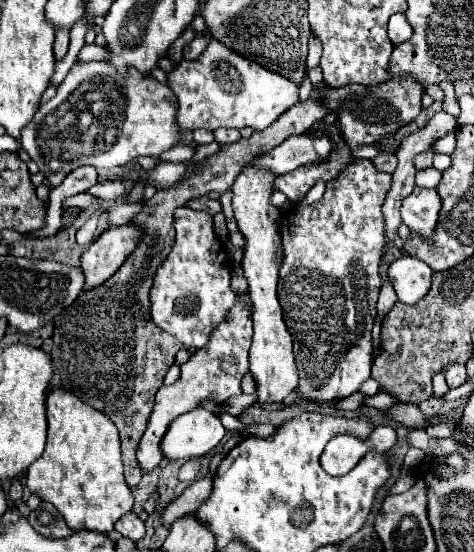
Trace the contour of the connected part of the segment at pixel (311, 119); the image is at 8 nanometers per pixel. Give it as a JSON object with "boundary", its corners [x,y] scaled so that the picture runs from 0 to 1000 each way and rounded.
{"boundary":[[[662,158],[646,183],[612,194],[582,223],[574,223],[574,230],[536,237],[527,252],[506,252],[477,263],[401,324],[376,332],[371,339],[329,346],[329,353],[312,361],[304,379],[283,393],[283,404],[300,408],[308,418],[291,451],[224,513],[173,531],[114,578],[105,643],[118,672],[127,676],[131,697],[177,730],[215,745],[253,777],[262,864],[274,882],[287,882],[300,868],[300,846],[287,832],[287,810],[308,781],[325,737],[325,716],[342,701],[342,687],[367,658],[371,639],[384,632],[380,618],[321,589],[312,542],[329,484],[350,469],[367,440],[367,379],[392,371],[414,357],[439,353],[443,346],[460,346],[464,353],[468,346],[485,346],[498,317],[540,281],[578,270],[612,245],[646,241],[646,234],[684,216],[692,205],[696,194],[684,187],[679,161]]]}

